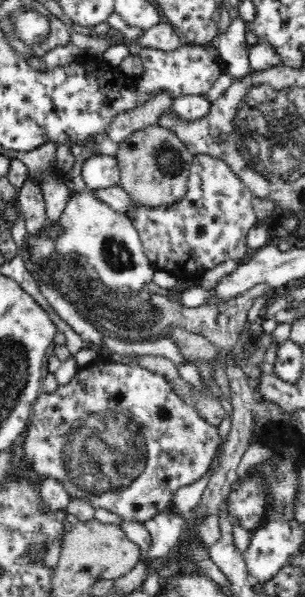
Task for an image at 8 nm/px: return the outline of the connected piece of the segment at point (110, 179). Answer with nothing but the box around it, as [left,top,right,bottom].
[82,154,120,191]

